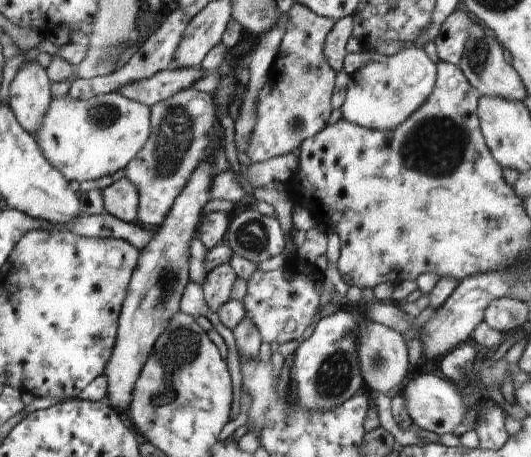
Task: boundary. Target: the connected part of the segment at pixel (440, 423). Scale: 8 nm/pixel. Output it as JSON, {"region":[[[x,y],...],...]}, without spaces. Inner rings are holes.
{"region":[[[435,374],[418,375],[407,383],[400,394],[405,397],[405,409],[415,425],[419,425],[420,429],[429,430],[431,433],[437,433],[439,436],[444,433],[452,433],[467,412],[467,409],[463,407],[461,393],[456,385]]]}

